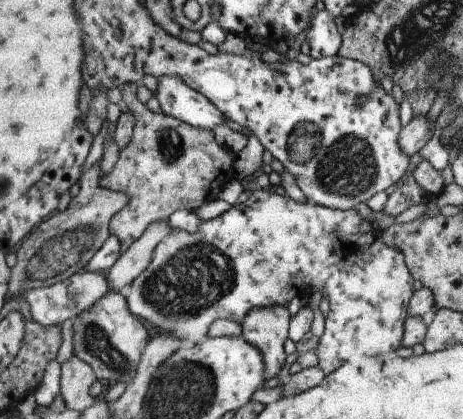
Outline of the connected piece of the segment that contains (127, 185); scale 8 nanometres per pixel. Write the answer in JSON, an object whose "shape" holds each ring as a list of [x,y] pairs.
{"shape":[[[123,85],[121,89],[123,109],[131,111],[137,119],[135,137],[129,149],[121,151],[117,167],[109,175],[101,177],[103,187],[113,189],[113,193],[133,197],[131,205],[123,207],[109,225],[111,235],[121,239],[121,253],[125,253],[131,245],[137,245],[155,221],[169,221],[169,215],[175,211],[195,213],[195,209],[203,203],[219,199],[221,191],[237,179],[235,155],[217,143],[215,133],[211,135],[211,131],[195,127],[173,115],[151,113],[147,105],[139,101],[137,93],[139,85]]]}

